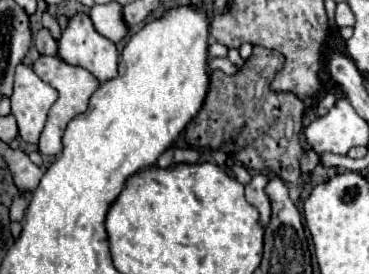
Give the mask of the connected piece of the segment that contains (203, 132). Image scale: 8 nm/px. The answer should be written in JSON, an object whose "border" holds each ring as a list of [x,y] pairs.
{"border":[[[254,47],[238,75],[230,77],[222,71],[212,71],[204,105],[186,127],[186,143],[196,149],[222,149],[234,153],[248,169],[272,171],[288,183],[298,183],[302,175],[298,161],[304,153],[300,145],[304,103],[292,93],[272,93],[268,87],[282,65],[284,57],[278,51]]]}

